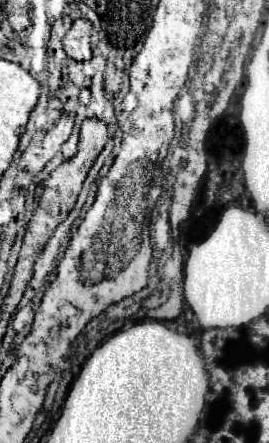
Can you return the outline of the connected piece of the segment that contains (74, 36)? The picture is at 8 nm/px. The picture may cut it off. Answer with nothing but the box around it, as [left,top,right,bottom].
[62,19,92,61]

